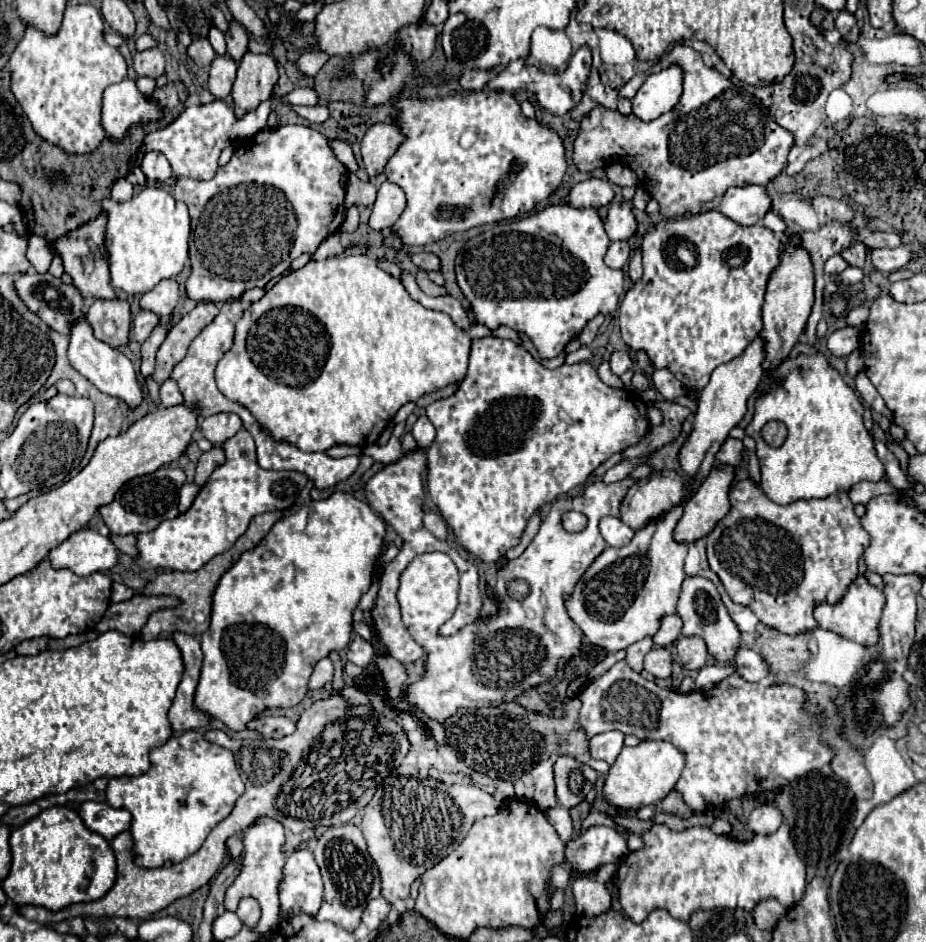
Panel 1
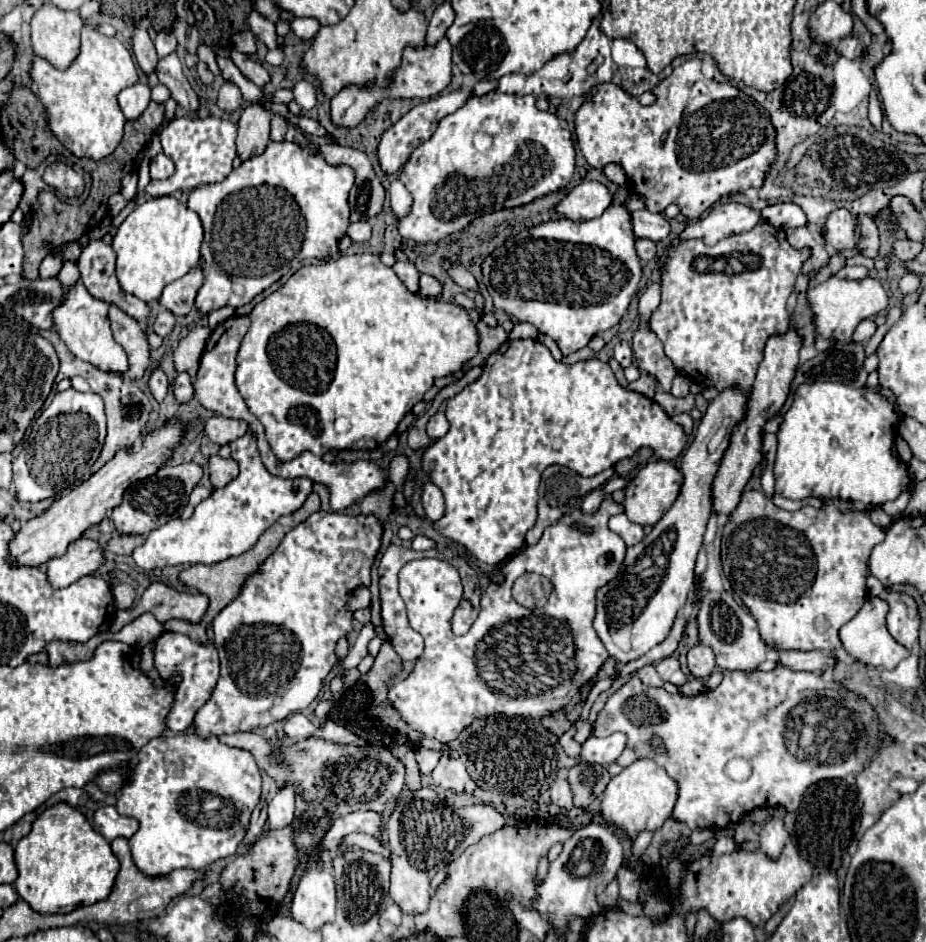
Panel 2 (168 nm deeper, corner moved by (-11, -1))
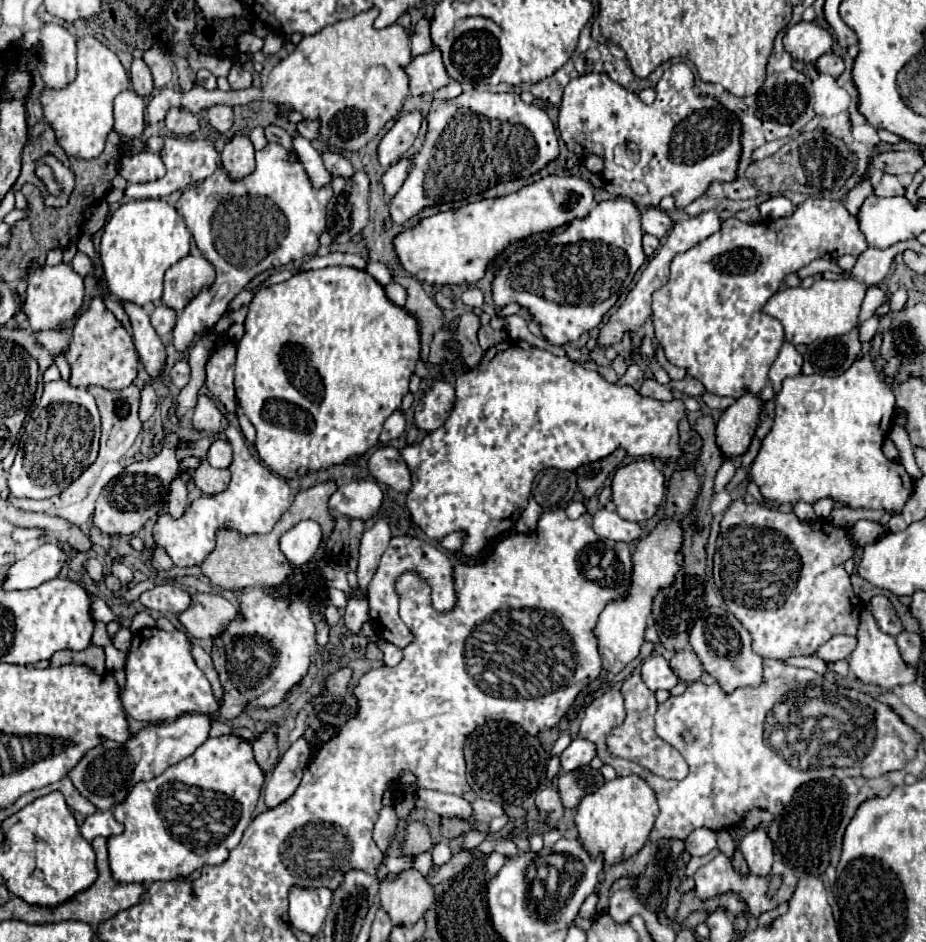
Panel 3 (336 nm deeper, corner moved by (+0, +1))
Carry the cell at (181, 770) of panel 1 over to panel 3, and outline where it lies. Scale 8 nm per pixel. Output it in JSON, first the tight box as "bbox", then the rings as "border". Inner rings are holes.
{"bbox":[108,736,266,884],"border":[[[240,736],[208,738],[198,750],[182,762],[170,766],[150,782],[138,782],[128,798],[114,808],[114,818],[124,824],[120,836],[108,838],[110,872],[118,884],[150,884],[164,880],[182,880],[194,870],[210,864],[222,864],[230,850],[242,838],[244,828],[252,822],[266,772],[256,764],[252,744]]]}

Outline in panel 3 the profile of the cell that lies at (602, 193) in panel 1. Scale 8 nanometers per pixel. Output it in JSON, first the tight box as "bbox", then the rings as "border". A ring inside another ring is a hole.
{"bbox":[392,176,594,286],"border":[[[546,176],[508,196],[470,202],[456,210],[438,212],[422,218],[416,226],[394,236],[392,244],[400,264],[418,282],[430,286],[474,286],[484,278],[488,264],[504,248],[534,234],[552,232],[570,220],[590,214],[594,190],[580,176]]]}

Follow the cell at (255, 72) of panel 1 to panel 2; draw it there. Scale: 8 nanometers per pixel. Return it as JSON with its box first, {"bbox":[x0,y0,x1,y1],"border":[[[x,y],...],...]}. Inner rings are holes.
{"bbox":[237,104,271,160],"border":[[[249,104],[247,108],[243,108],[237,136],[237,154],[241,160],[247,160],[265,150],[269,142],[271,116],[271,110],[263,104]]]}

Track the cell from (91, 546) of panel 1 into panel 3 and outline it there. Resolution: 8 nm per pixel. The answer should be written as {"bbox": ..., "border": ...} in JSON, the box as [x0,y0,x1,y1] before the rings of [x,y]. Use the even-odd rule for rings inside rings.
{"bbox":[4,542,66,590],"border":[[[46,542],[26,558],[14,562],[4,576],[4,590],[30,590],[56,578],[64,566],[66,554],[58,544]]]}

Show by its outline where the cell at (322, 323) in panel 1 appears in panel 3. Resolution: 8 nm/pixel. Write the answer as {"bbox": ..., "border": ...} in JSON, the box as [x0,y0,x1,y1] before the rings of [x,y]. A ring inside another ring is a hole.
{"bbox":[234,266,420,480],"border":[[[328,266],[322,270],[304,270],[286,282],[272,284],[256,292],[252,302],[248,304],[248,316],[244,322],[244,338],[240,340],[240,348],[236,346],[236,350],[238,350],[236,352],[236,380],[234,380],[236,396],[244,408],[244,414],[250,418],[250,422],[256,428],[254,446],[258,450],[258,456],[270,470],[290,480],[290,478],[306,476],[310,472],[328,470],[336,464],[346,462],[348,458],[362,456],[374,446],[378,446],[382,424],[392,412],[400,408],[402,398],[408,392],[408,382],[414,372],[416,360],[420,358],[420,324],[404,308],[392,304],[386,298],[384,288],[376,280],[372,280],[368,272],[356,270],[356,268],[344,268],[344,266]]]}

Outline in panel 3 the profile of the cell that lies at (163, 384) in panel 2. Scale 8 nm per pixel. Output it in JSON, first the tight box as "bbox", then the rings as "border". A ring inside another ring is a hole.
{"bbox":[140,386,158,422],"border":[[[146,386],[142,390],[142,400],[140,400],[140,420],[142,422],[146,422],[152,416],[152,412],[156,408],[156,402],[158,402],[158,396],[156,396],[154,388],[152,386]]]}

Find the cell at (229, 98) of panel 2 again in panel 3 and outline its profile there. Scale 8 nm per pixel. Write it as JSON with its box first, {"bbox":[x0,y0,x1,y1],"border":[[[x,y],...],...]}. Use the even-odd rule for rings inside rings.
{"bbox":[208,106,234,134],"border":[[[212,106],[212,108],[208,108],[208,122],[216,132],[226,134],[234,124],[232,108],[228,108],[228,106]]]}

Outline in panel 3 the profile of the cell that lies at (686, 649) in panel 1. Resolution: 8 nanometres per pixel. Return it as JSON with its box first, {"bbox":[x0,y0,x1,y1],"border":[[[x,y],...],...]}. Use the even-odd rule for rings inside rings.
{"bbox":[670,650,702,682],"border":[[[682,650],[682,652],[676,652],[672,658],[670,658],[670,668],[672,672],[682,680],[682,682],[698,682],[700,680],[700,674],[702,674],[702,664],[698,660],[698,656],[692,652],[692,650]]]}

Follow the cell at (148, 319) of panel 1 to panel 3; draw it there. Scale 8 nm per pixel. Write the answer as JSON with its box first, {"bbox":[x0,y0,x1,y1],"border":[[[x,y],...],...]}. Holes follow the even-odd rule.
{"bbox":[150,304,176,336],"border":[[[164,304],[156,306],[156,310],[154,310],[154,314],[150,318],[152,318],[152,326],[156,328],[156,332],[160,336],[172,332],[172,328],[176,324],[176,312],[172,312],[172,308],[168,308]]]}

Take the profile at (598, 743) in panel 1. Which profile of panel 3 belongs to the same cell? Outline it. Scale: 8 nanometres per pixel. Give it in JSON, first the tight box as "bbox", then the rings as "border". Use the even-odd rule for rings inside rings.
{"bbox":[560,738,596,772],"border":[[[576,738],[570,742],[570,746],[560,754],[560,768],[562,772],[572,772],[580,766],[590,764],[590,760],[596,756],[596,746],[588,740]]]}

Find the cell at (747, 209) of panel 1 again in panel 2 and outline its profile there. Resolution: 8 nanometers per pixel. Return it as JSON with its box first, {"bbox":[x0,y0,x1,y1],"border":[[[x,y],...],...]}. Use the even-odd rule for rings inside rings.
{"bbox":[679,202,761,246],"border":[[[727,202],[721,206],[715,206],[703,220],[689,224],[679,238],[703,238],[705,244],[713,246],[725,236],[747,232],[761,220],[761,214],[745,204]]]}

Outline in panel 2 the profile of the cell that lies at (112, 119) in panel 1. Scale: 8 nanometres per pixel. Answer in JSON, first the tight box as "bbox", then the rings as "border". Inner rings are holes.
{"bbox":[117,82,147,120],"border":[[[137,82],[121,90],[117,96],[117,102],[127,120],[137,120],[147,108],[147,84]]]}

